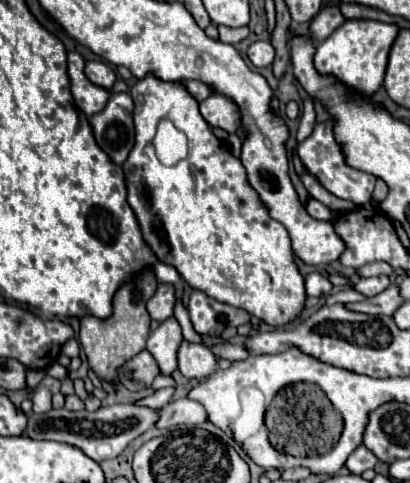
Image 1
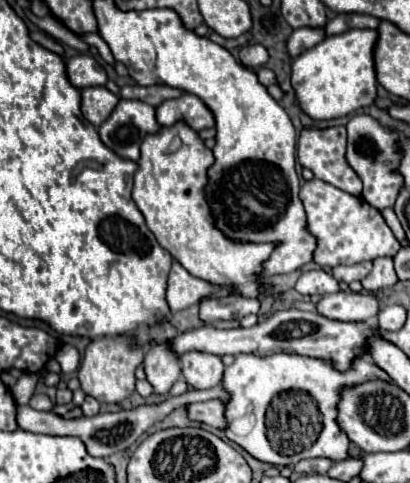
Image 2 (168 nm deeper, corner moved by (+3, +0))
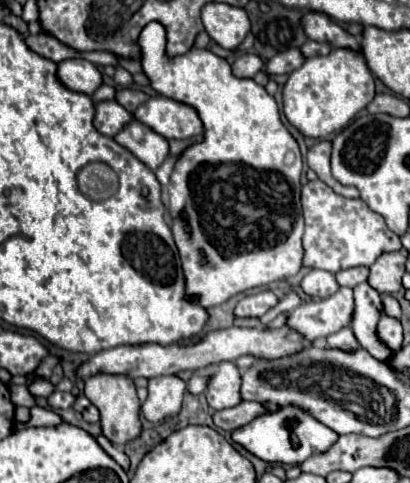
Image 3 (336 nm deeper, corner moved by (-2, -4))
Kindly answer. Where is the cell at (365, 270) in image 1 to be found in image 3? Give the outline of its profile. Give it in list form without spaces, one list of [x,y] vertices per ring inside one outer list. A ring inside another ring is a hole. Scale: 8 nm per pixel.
[[[347,268],[347,270],[341,270],[335,274],[337,278],[337,284],[339,286],[349,286],[349,288],[355,288],[359,282],[367,282],[367,276],[369,276],[369,268]]]

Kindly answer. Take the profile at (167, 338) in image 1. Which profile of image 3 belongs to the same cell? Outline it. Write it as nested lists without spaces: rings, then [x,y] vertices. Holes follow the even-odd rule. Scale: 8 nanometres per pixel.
[[[159,376],[149,380],[149,396],[141,406],[143,416],[149,422],[161,422],[167,416],[181,412],[185,382],[175,376]]]

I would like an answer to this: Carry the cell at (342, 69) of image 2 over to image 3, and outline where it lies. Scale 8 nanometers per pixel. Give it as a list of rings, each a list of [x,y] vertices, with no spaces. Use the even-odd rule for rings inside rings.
[[[331,50],[327,56],[307,58],[301,68],[293,70],[283,88],[283,114],[299,134],[323,140],[343,130],[359,110],[375,96],[375,80],[365,58],[353,50]]]

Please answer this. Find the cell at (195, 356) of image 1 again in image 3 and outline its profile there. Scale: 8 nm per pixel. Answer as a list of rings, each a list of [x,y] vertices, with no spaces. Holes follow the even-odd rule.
[[[221,362],[217,374],[211,376],[211,386],[207,388],[207,402],[213,410],[233,408],[241,402],[241,374],[233,362]]]

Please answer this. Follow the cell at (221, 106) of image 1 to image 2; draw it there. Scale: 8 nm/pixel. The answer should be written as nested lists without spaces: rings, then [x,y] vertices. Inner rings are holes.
[[[184,94],[182,98],[158,106],[156,120],[160,122],[160,126],[172,126],[176,120],[186,120],[186,124],[194,130],[214,128],[212,110],[194,94]]]

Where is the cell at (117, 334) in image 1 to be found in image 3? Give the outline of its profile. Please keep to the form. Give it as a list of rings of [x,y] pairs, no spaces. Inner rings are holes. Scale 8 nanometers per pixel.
[[[95,374],[85,380],[85,396],[101,412],[101,434],[113,446],[125,446],[127,442],[141,436],[141,432],[143,432],[143,424],[141,424],[141,416],[139,416],[141,402],[137,398],[135,384],[131,378],[111,376],[111,374]]]

